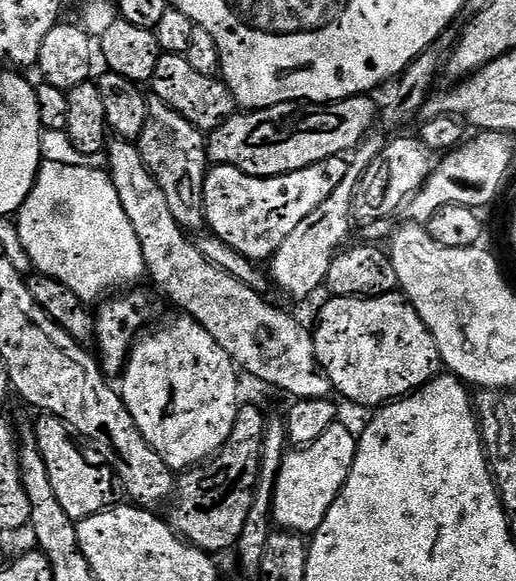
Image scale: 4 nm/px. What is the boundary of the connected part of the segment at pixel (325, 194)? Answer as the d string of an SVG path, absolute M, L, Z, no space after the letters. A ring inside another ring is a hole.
M334 156L284 176L250 176L233 166L214 165L207 173L203 191L206 227L237 254L256 262L270 261L289 233L341 186L347 165L343 156Z

